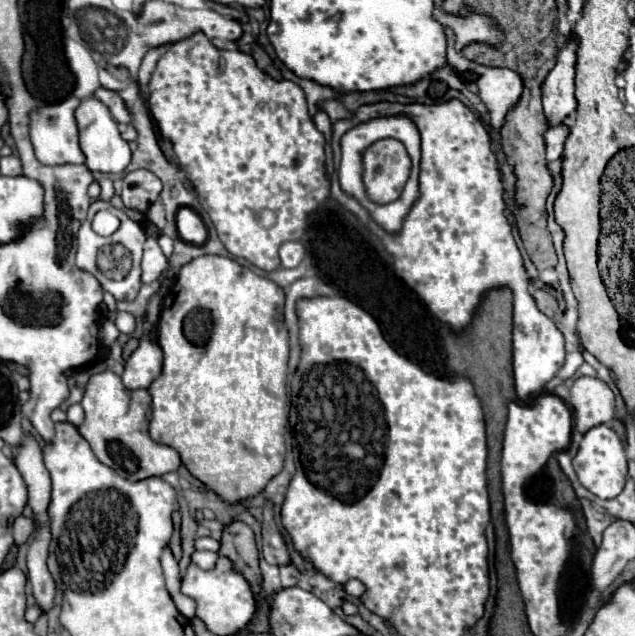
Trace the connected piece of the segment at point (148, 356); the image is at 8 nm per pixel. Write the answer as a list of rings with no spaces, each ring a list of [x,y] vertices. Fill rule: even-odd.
[[[144,332],[138,348],[125,363],[122,382],[129,390],[148,388],[162,372],[162,348],[150,340],[150,332]]]

